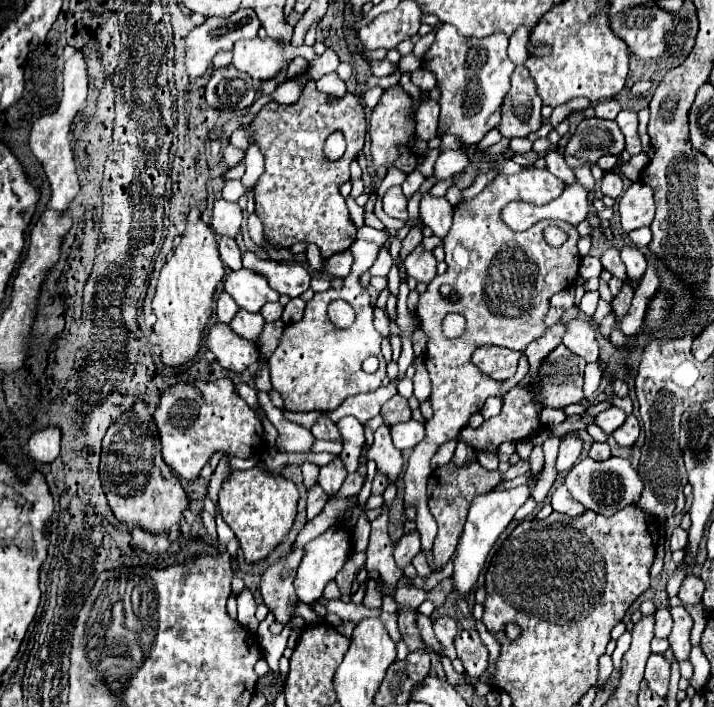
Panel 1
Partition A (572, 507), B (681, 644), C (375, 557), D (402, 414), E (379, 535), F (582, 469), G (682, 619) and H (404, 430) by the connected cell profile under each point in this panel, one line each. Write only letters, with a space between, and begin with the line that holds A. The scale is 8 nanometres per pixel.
A
B G
C E
D
F
H

